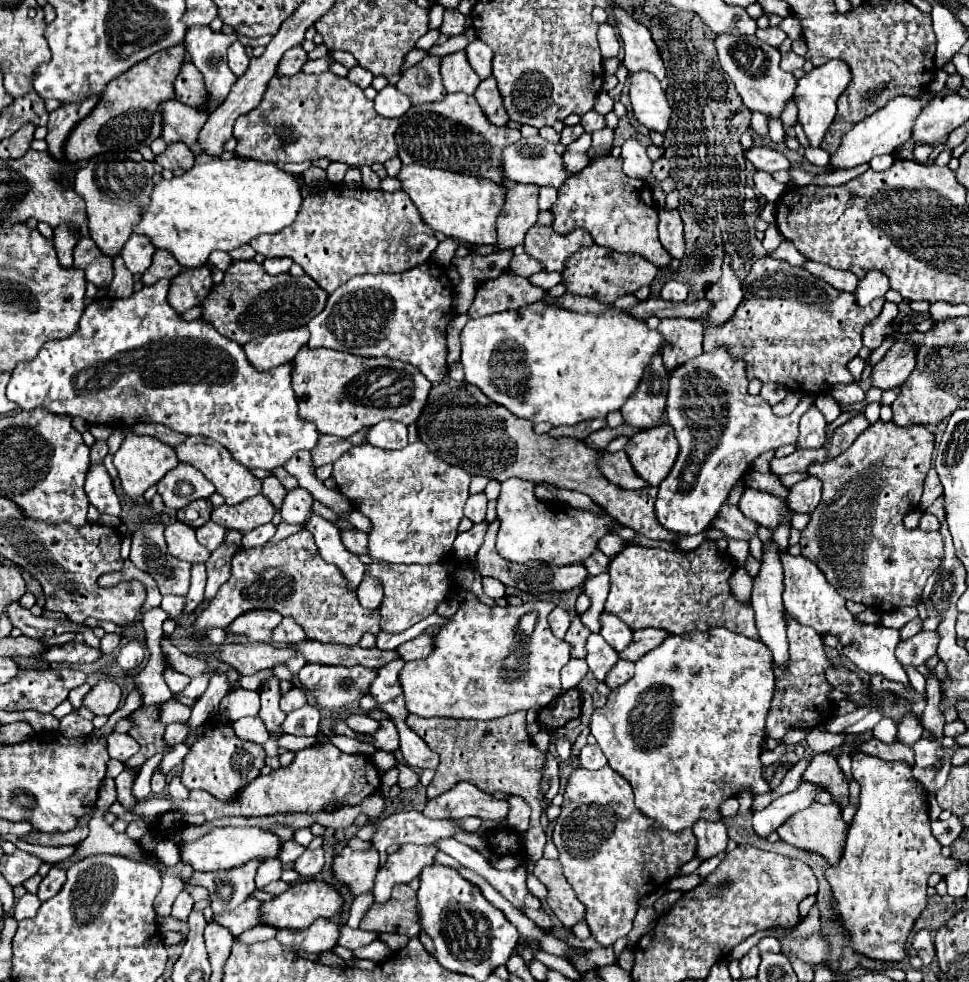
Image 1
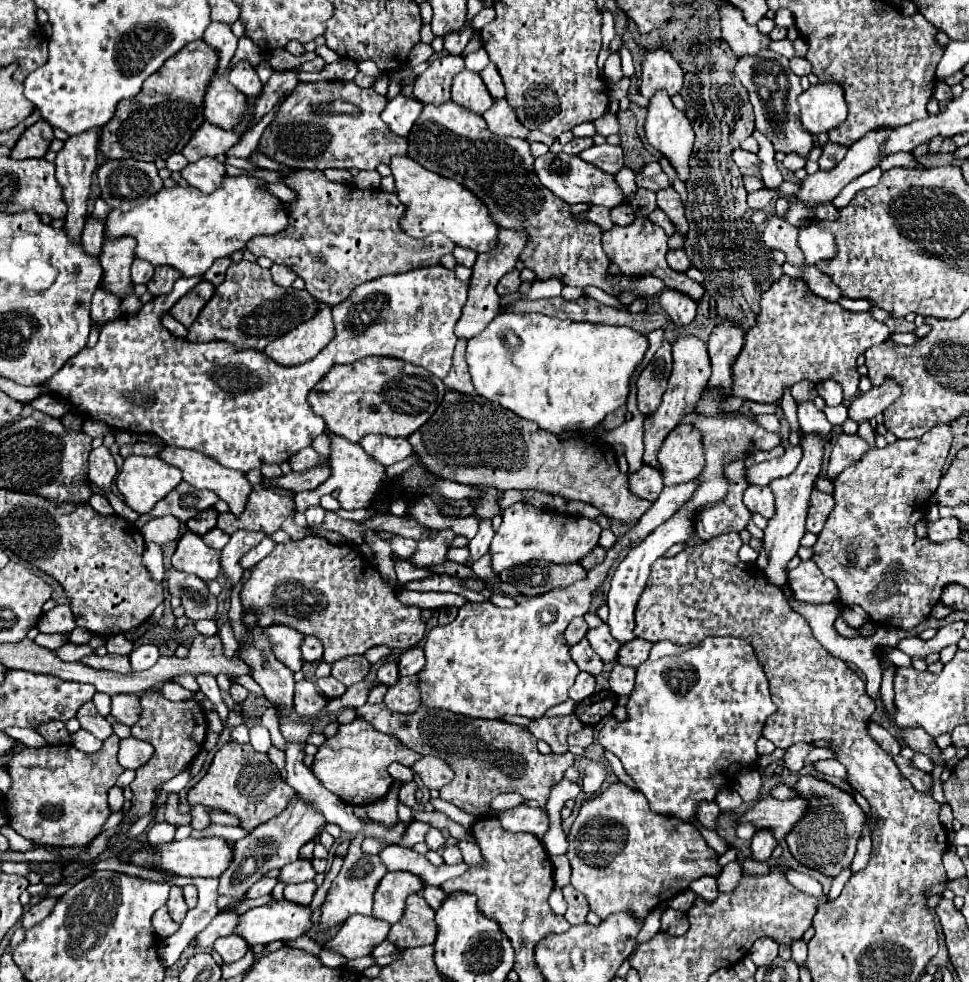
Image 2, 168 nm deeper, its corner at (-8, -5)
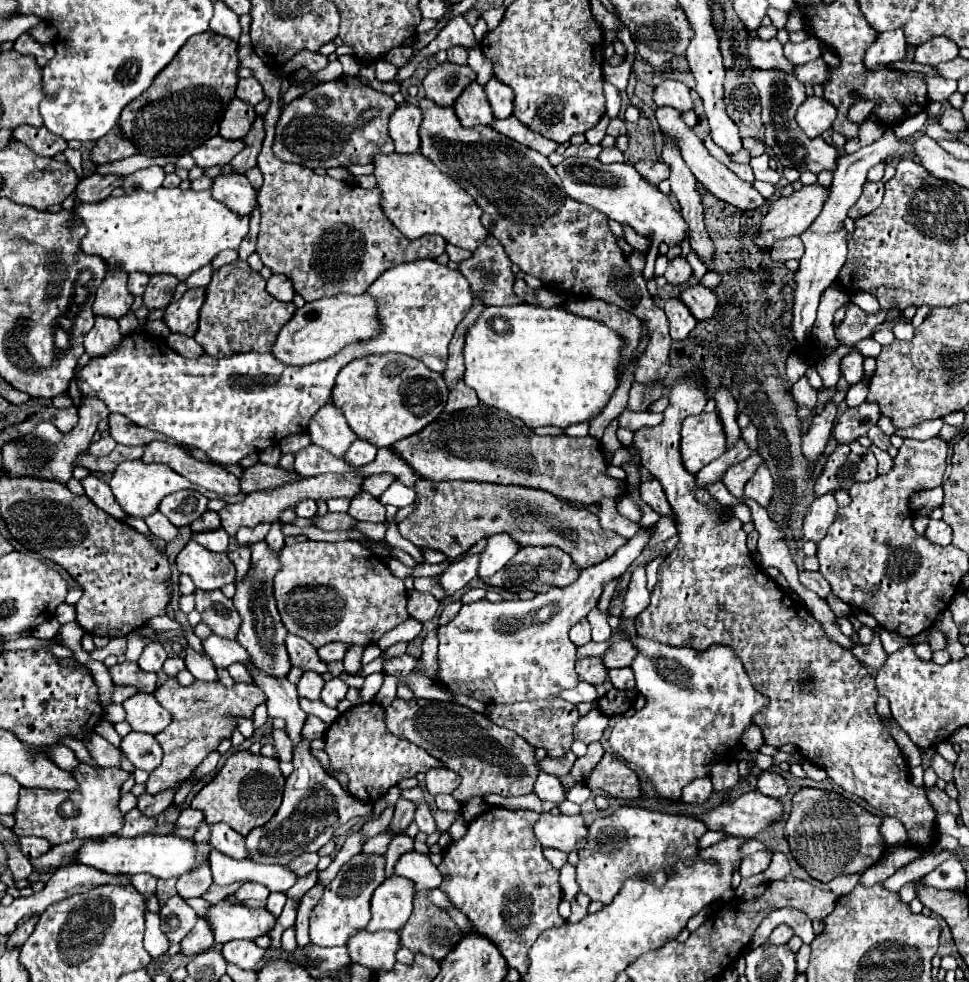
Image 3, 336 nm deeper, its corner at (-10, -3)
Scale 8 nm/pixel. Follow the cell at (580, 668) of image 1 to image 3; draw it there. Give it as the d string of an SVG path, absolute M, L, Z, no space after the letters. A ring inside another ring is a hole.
M582 680L572 690L564 690L560 694L560 698L564 698L570 704L578 704L578 702L594 702L594 700L598 700L598 694L592 684L584 684L584 680Z

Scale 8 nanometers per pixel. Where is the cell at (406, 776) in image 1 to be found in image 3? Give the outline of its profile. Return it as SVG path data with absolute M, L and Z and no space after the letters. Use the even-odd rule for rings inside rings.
M400 798L398 802L396 802L396 810L394 810L394 818L392 818L392 822L390 822L390 830L394 832L394 834L398 834L400 830L406 830L408 828L408 824L414 820L414 810L416 806L414 806L414 802L410 802L410 800L406 800L406 798Z

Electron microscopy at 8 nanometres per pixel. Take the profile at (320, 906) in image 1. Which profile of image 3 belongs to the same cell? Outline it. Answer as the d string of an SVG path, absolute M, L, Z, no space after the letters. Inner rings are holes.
M218 902L210 908L210 916L208 922L214 930L214 938L216 942L230 942L230 940L256 940L264 934L270 934L276 926L276 916L268 910L268 908L246 908L246 906L238 906L238 904L230 904L230 902Z

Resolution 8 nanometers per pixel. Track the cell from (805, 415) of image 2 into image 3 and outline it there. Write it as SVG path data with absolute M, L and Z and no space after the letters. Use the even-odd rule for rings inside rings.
M800 378L794 386L792 386L792 398L798 406L806 406L810 410L816 408L816 390L808 384L806 378Z

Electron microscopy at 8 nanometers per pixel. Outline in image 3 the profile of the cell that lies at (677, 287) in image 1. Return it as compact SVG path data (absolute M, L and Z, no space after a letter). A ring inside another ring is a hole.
M668 298L664 304L664 312L670 320L670 336L674 340L684 340L696 326L696 318L680 298Z

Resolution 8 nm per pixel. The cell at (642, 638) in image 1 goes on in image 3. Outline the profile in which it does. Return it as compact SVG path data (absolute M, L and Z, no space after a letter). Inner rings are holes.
M620 640L602 654L602 662L606 668L626 668L632 664L634 658L636 658L636 648L630 640Z

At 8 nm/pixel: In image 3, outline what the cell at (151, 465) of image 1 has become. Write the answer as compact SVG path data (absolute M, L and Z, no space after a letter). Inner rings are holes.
M130 460L130 462L120 464L120 466L114 470L114 476L112 476L112 480L110 480L110 488L112 488L112 492L114 492L114 498L116 498L118 504L122 506L122 510L124 510L128 516L136 516L136 518L148 518L150 514L154 514L154 512L158 510L158 504L160 504L160 500L162 500L164 496L168 496L168 494L172 494L172 492L178 492L178 490L198 490L198 492L204 494L204 496L210 500L220 498L227 504L241 502L247 496L245 493L240 493L236 496L220 496L199 486L192 486L184 476L176 474L174 470L170 470L170 468L164 466L164 464L146 464L146 462L142 462L142 460Z

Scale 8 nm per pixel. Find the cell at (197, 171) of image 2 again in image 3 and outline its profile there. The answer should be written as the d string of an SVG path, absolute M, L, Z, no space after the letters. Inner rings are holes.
M220 174L212 178L212 196L224 202L238 216L246 216L252 212L256 204L256 190L248 182L244 174Z

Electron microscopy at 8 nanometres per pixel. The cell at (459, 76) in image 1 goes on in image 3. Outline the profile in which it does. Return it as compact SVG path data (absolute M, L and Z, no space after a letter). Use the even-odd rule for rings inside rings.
M472 82L468 88L464 88L460 98L454 102L454 110L464 128L490 124L494 120L492 108L488 108L488 96L484 96L484 86L478 82Z

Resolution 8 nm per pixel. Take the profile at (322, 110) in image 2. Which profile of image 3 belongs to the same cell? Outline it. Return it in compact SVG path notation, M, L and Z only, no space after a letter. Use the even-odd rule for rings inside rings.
M342 76L318 84L282 108L276 122L276 138L272 146L274 156L312 170L370 164L376 154L394 152L392 138L388 136L388 118L394 108L396 102L390 94L362 84L358 76Z

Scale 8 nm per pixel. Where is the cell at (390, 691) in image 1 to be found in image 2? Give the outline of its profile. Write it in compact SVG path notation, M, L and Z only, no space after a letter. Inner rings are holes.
M394 660L384 662L384 664L378 668L376 676L378 676L380 682L384 682L384 684L388 684L388 686L396 684L398 678L400 678L400 676L398 676L398 666L396 666L396 662L394 662Z

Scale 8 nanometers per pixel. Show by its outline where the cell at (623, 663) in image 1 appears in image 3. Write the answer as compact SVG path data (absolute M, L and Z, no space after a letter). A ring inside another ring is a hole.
M620 668L620 670L608 670L610 682L618 690L632 690L634 688L634 672L632 668Z

